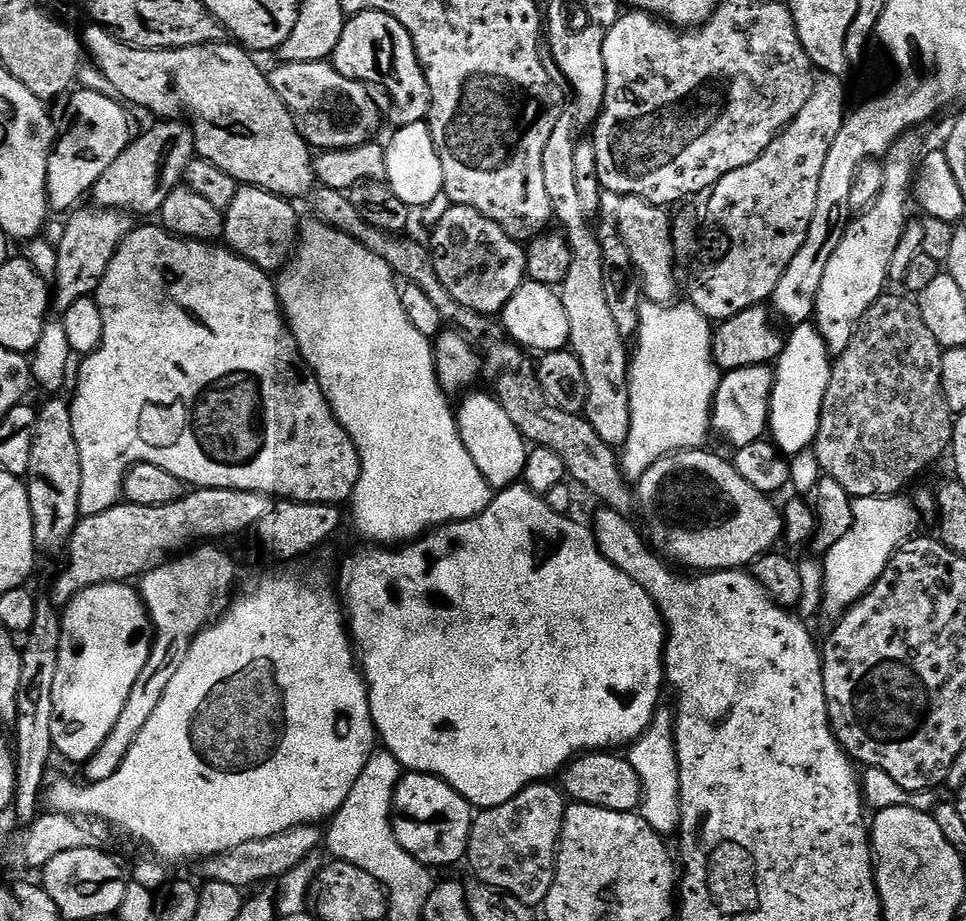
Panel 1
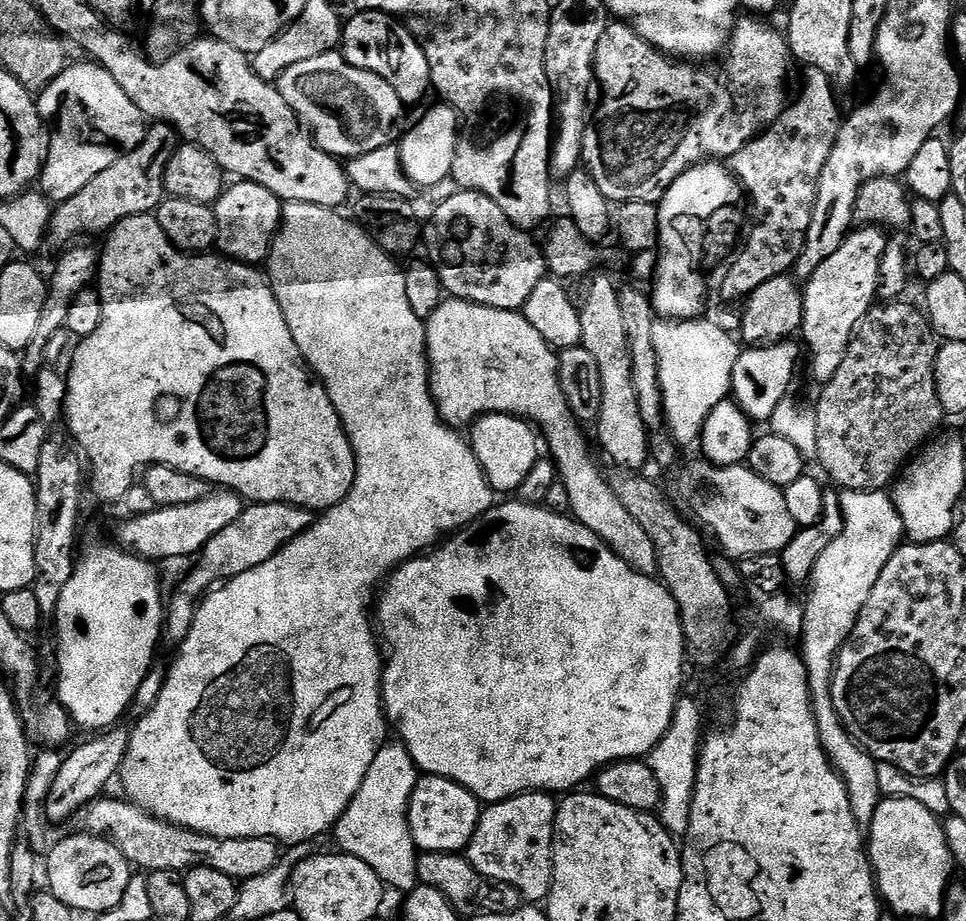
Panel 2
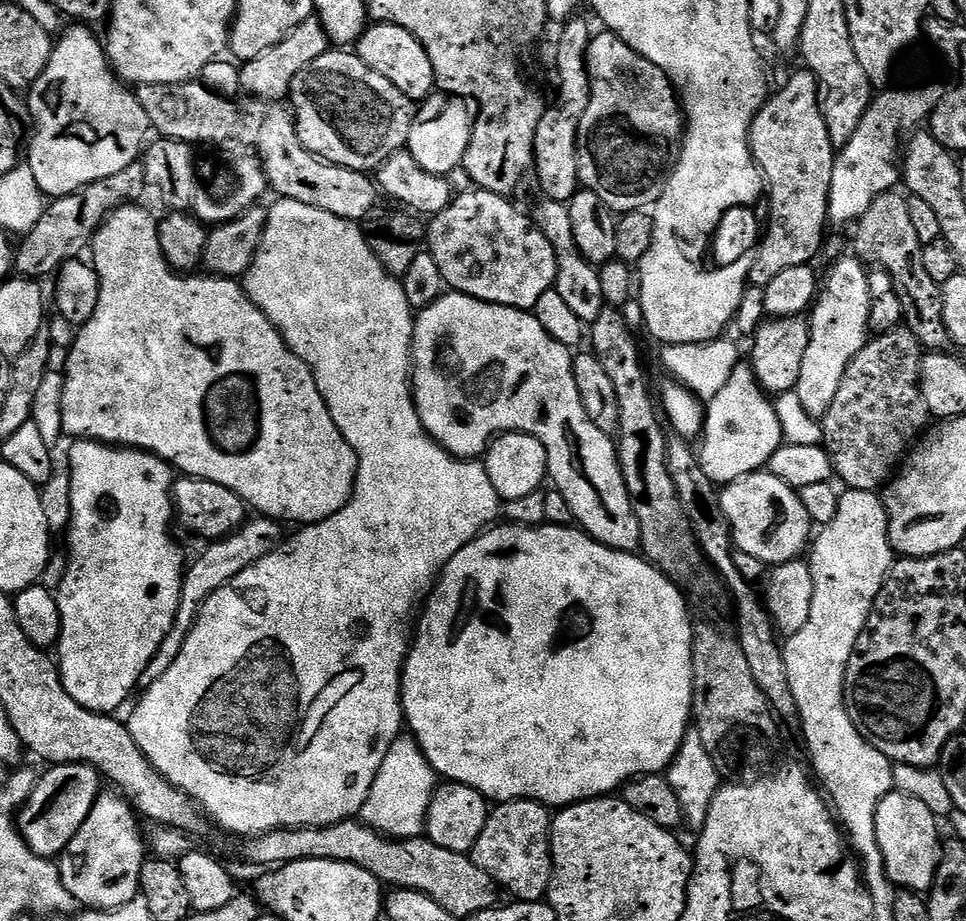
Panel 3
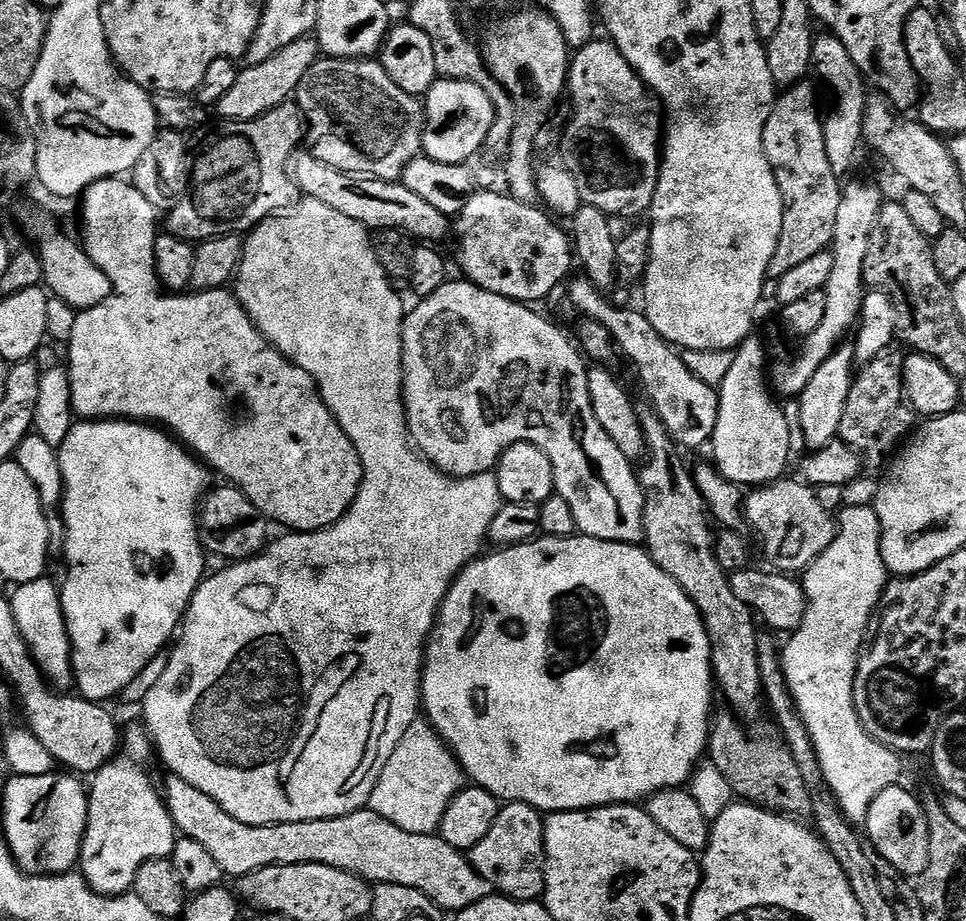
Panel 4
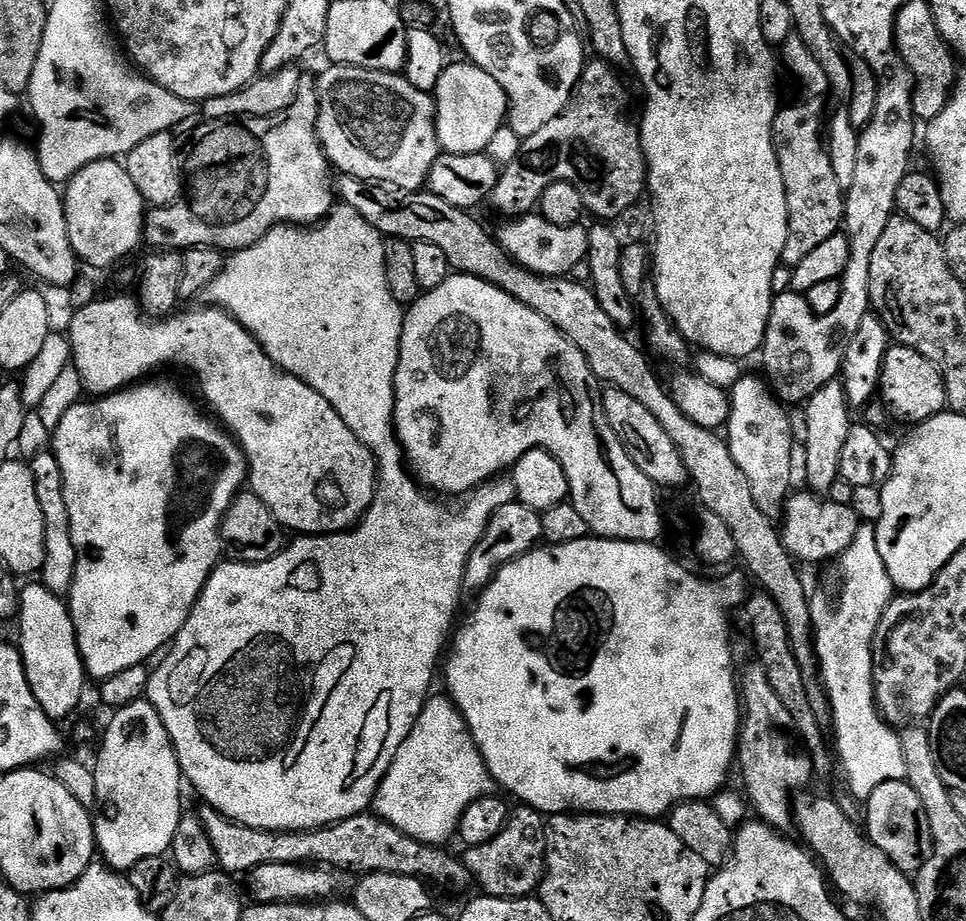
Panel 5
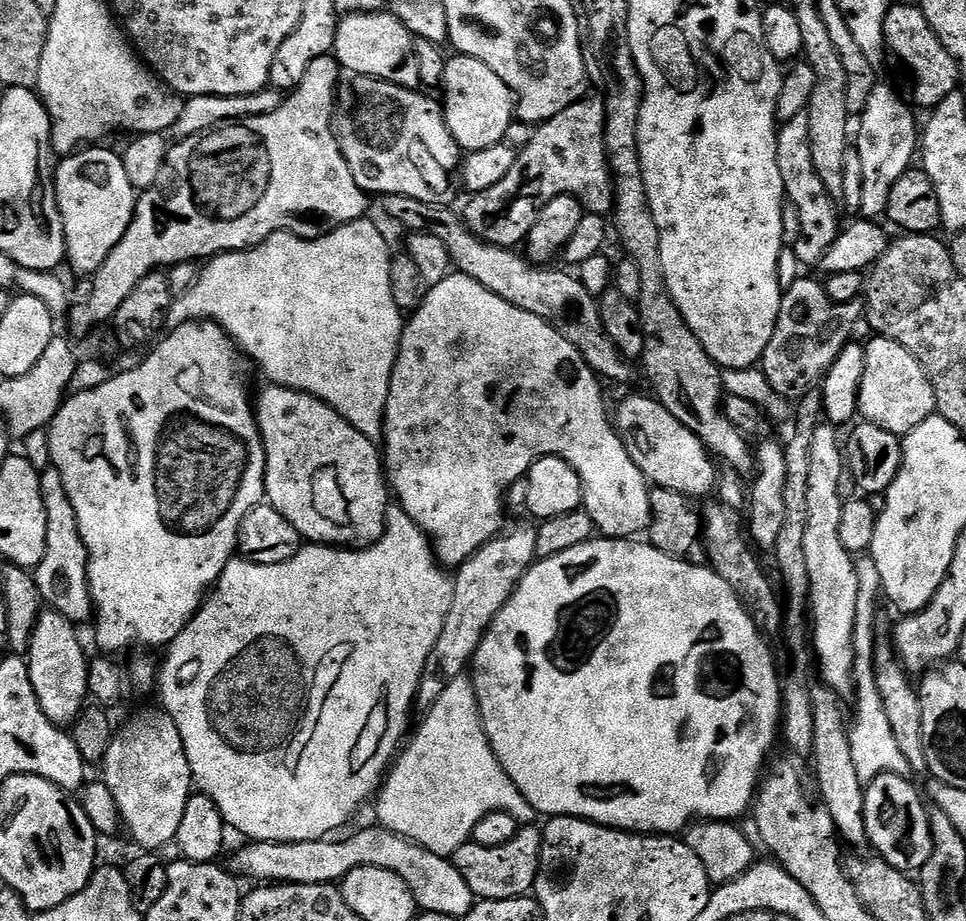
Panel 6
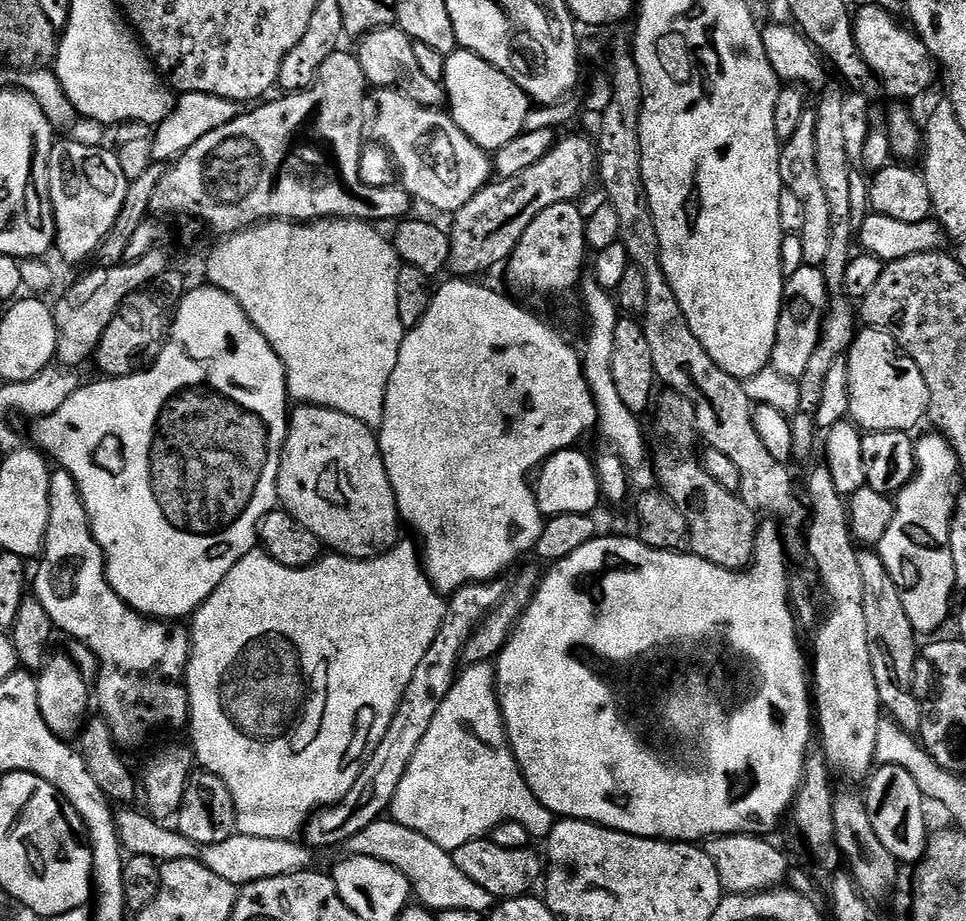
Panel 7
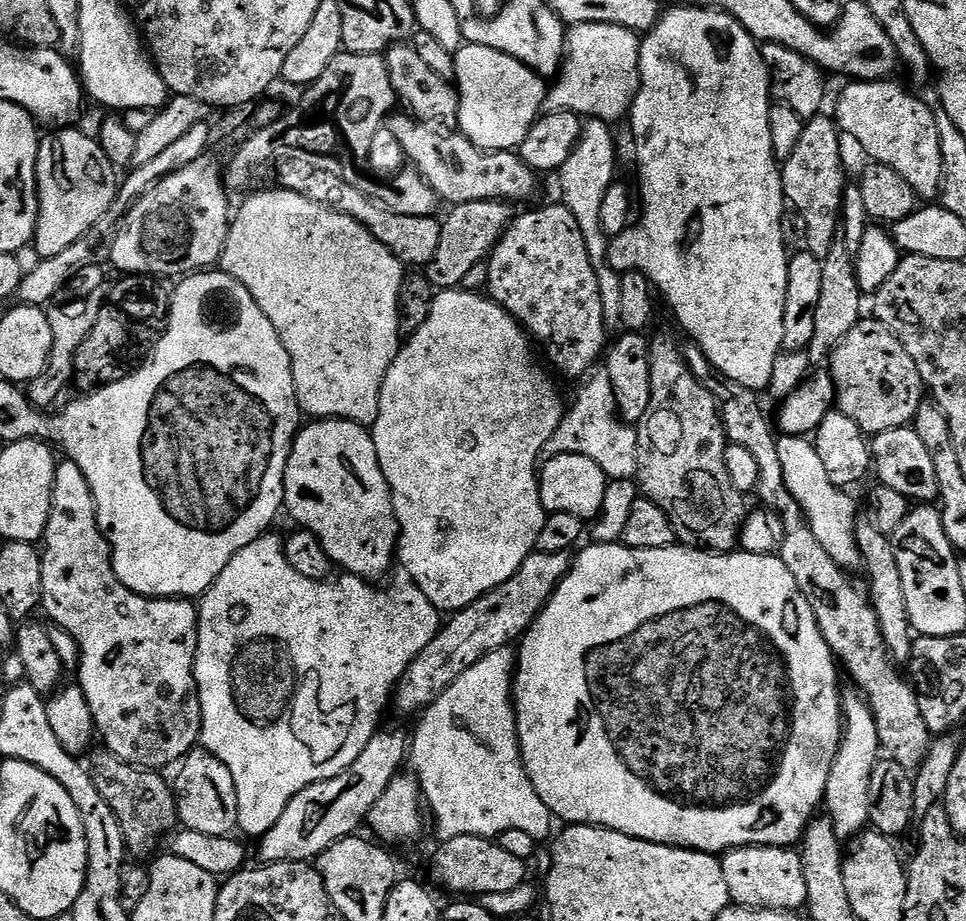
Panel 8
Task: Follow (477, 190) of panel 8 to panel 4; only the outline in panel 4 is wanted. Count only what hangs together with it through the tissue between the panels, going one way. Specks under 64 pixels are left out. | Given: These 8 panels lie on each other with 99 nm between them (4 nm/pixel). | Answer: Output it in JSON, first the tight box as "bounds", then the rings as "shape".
{"bounds":[298,58,421,181],"shape":[[[321,58],[300,83],[298,96],[305,100],[308,111],[307,147],[316,159],[339,172],[399,181],[404,167],[421,155],[421,105],[417,97],[406,95],[375,59]]]}

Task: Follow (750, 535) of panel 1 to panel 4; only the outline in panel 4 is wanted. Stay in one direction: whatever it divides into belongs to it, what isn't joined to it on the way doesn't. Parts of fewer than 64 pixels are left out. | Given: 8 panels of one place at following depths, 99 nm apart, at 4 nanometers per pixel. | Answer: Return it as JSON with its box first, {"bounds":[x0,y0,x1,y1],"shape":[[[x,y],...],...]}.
{"bounds":[744,480,838,574],"shape":[[[780,480],[777,484],[768,484],[765,488],[758,489],[757,492],[749,491],[744,501],[747,527],[756,531],[765,554],[777,564],[775,567],[785,574],[800,574],[809,568],[828,549],[838,527],[833,513],[826,506],[822,506],[822,502],[816,497],[816,488],[796,480]]]}

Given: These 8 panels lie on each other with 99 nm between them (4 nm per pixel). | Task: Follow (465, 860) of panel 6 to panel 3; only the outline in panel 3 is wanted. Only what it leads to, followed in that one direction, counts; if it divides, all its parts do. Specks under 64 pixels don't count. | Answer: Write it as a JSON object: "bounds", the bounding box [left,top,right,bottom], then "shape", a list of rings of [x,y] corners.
{"bounds":[470,800,554,902],"shape":[[[506,800],[500,803],[497,803],[495,807],[491,809],[488,813],[488,821],[486,822],[486,826],[482,830],[482,834],[478,838],[478,842],[472,848],[470,853],[472,857],[472,863],[476,865],[477,869],[481,873],[485,872],[486,875],[489,876],[490,879],[493,880],[496,884],[501,884],[502,887],[505,888],[506,891],[509,892],[509,897],[515,898],[520,902],[540,902],[545,899],[548,895],[548,887],[550,886],[550,882],[552,881],[552,822],[554,816],[551,811],[545,805],[539,804],[536,800]]]}

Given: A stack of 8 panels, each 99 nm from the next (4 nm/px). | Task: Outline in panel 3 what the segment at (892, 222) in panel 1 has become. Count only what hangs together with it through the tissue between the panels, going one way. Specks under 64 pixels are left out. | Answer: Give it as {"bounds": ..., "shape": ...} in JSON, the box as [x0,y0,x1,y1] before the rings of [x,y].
{"bounds":[794,254,870,418],"shape":[[[848,254],[833,263],[828,277],[823,277],[818,295],[810,309],[810,346],[802,357],[802,374],[794,391],[798,394],[802,407],[817,418],[822,418],[842,386],[842,374],[854,362],[854,358],[868,344],[870,339],[870,282],[869,269],[855,255]]]}

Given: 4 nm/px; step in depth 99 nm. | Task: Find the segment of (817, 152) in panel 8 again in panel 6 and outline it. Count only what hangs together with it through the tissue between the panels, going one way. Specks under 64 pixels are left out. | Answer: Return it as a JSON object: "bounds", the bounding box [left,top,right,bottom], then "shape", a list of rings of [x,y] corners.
{"bounds":[776,115,842,266],"shape":[[[807,115],[799,116],[787,121],[779,129],[776,137],[776,149],[778,150],[778,166],[782,170],[782,182],[784,183],[785,197],[797,208],[804,212],[800,216],[800,237],[796,244],[800,247],[800,256],[808,264],[814,266],[821,263],[822,250],[831,246],[836,236],[842,231],[842,223],[832,212],[824,212],[828,208],[829,201],[825,199],[824,183],[818,178],[818,170],[814,170],[814,157],[810,154],[810,126]]]}

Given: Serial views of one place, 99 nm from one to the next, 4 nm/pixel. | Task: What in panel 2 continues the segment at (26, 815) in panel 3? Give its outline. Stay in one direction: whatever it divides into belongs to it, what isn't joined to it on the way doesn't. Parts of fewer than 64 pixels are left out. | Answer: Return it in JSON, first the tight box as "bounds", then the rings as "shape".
{"bounds":[44,730,129,821],"shape":[[[108,730],[103,733],[101,740],[92,740],[89,744],[80,744],[72,753],[65,755],[61,762],[61,769],[54,779],[53,788],[45,802],[44,815],[49,821],[71,821],[72,816],[79,808],[86,806],[92,800],[101,799],[104,787],[111,780],[117,779],[119,770],[128,755],[129,733]]]}

